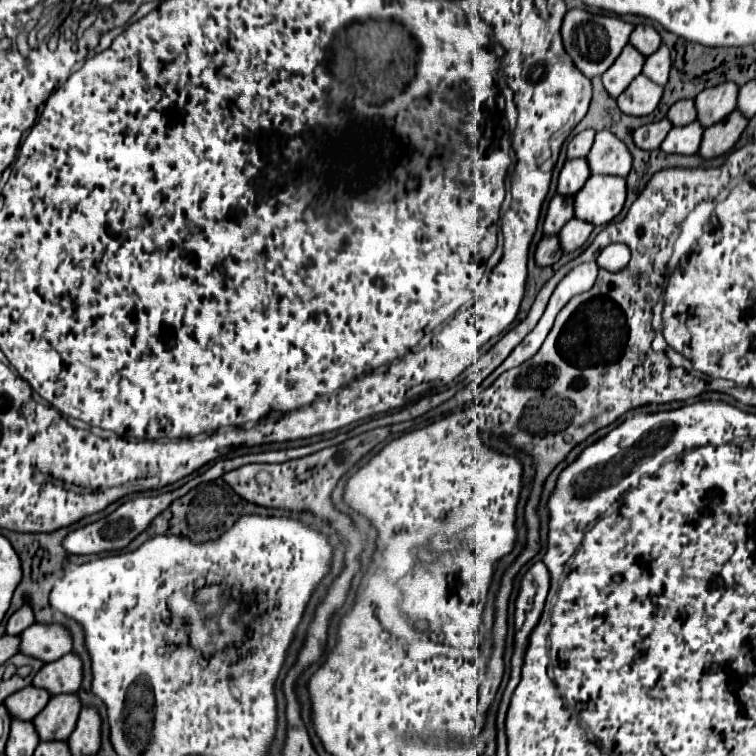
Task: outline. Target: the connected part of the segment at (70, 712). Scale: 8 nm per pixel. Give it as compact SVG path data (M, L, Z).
M78 694L52 696L46 708L34 718L40 740L68 740L72 734L82 702Z

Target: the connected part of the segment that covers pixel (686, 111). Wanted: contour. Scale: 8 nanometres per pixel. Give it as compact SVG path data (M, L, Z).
M680 100L678 104L674 104L668 110L668 118L674 126L684 126L696 120L696 108L694 108L694 100Z

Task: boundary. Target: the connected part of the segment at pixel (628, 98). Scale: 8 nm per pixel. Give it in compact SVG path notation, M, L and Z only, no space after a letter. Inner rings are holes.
M640 74L620 96L618 96L618 106L624 114L630 116L648 116L652 114L662 98L664 88L654 84L650 78Z

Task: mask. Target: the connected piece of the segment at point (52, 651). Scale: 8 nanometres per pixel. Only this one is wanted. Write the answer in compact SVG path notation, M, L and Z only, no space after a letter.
M32 624L22 632L20 652L42 662L54 662L72 652L72 636L62 624Z

